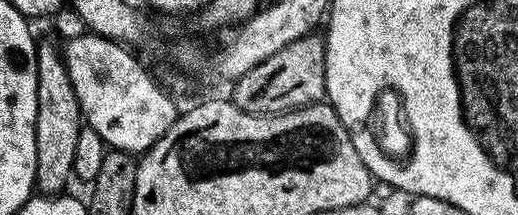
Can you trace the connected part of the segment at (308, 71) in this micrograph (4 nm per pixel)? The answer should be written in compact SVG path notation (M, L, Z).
M310 34L277 50L277 54L265 58L265 62L253 66L253 70L234 81L232 88L235 89L229 93L230 99L241 110L255 116L292 112L295 108L307 108L310 104L320 103L327 94L323 42L322 35Z

